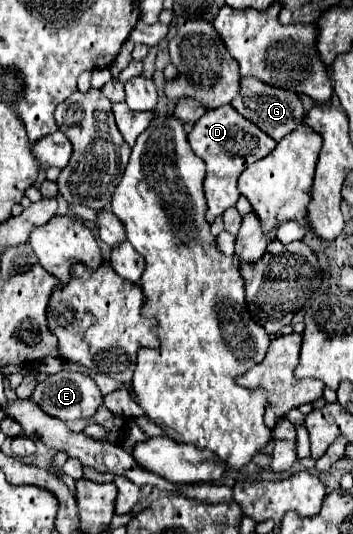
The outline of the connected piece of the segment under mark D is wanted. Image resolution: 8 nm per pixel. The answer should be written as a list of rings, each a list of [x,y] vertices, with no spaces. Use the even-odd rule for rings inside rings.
[[[225,104],[221,108],[207,110],[189,132],[189,144],[197,156],[201,156],[207,164],[207,176],[205,176],[205,198],[207,198],[207,222],[213,222],[217,216],[221,216],[227,208],[235,206],[239,200],[237,190],[237,178],[239,174],[253,162],[265,158],[277,142],[265,134],[261,128],[257,128],[253,122],[243,118],[233,106]]]

